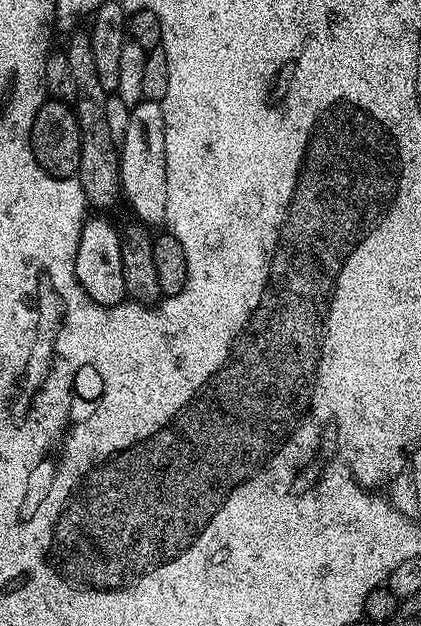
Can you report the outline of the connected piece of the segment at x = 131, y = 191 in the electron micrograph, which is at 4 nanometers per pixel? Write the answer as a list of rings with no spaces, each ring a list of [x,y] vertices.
[[[141,99],[139,104],[131,105],[128,114],[126,134],[118,141],[120,154],[120,190],[123,199],[128,199],[137,221],[163,221],[166,214],[166,158],[164,157],[164,115],[155,100]]]

